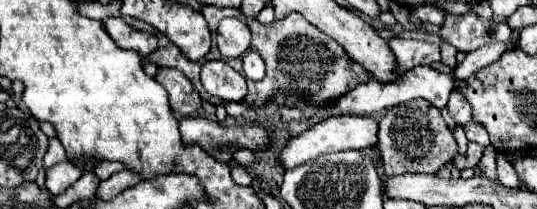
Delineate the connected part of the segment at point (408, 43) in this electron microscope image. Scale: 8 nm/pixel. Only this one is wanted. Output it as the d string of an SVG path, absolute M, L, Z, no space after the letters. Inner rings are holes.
M392 37L386 41L386 45L390 47L390 51L394 51L398 73L408 71L418 65L430 65L434 61L440 61L440 49L436 43Z

